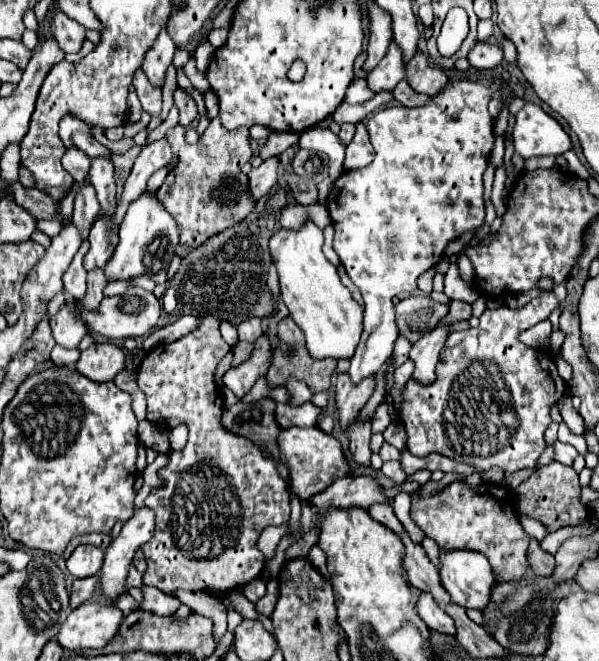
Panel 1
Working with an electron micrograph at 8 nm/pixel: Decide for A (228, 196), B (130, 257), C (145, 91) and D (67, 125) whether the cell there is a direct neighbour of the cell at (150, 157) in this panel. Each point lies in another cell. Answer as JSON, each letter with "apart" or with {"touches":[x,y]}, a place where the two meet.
{"A":{"touches":[170,144]},"B":{"touches":[129,204]},"C":"apart","D":"apart"}

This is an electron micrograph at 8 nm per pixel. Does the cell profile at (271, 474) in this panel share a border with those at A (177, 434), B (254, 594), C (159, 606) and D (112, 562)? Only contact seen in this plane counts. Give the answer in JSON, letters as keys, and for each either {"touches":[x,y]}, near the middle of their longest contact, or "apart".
{"A":{"touches":[187,435]},"B":{"touches":[249,582]},"C":{"touches":[159,589]},"D":{"touches":[154,524]}}

